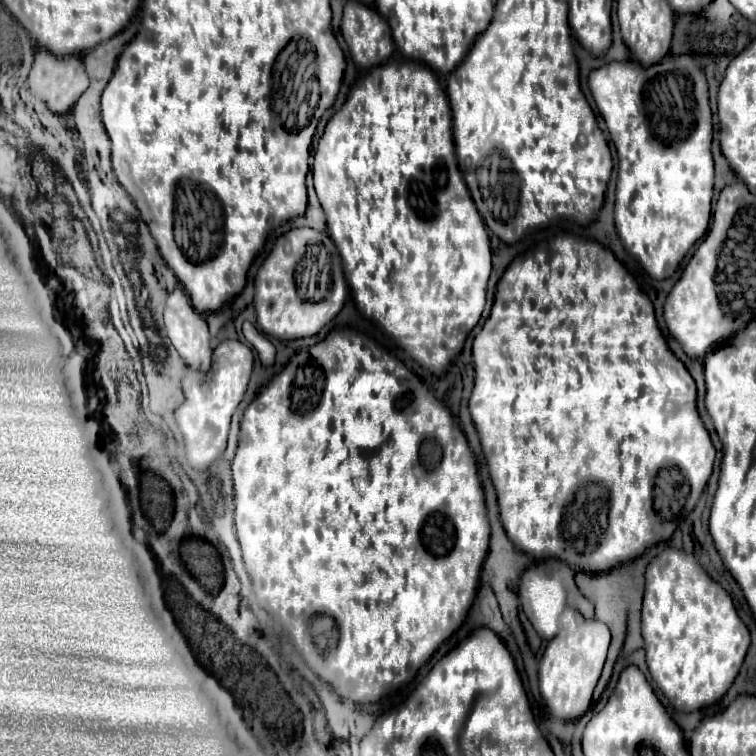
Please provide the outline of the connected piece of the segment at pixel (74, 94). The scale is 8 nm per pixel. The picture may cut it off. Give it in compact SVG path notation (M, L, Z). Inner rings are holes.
M39 50L35 54L35 64L29 74L29 90L33 92L35 98L43 100L53 114L69 112L73 108L75 100L79 100L79 96L87 90L87 84L89 84L89 78L87 78L81 58L77 58L77 56L57 58L57 56L49 54L47 50Z

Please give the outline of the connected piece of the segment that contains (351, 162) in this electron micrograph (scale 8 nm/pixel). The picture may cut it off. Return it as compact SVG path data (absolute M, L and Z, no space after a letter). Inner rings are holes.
M411 60L385 62L369 70L343 108L327 122L315 150L313 178L327 216L327 232L339 248L359 312L377 320L419 366L439 376L463 350L467 334L481 318L491 274L491 248L487 226L457 166L451 108L435 74Z

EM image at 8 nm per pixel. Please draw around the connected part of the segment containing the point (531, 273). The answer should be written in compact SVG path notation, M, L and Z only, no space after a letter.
M561 234L554 239L551 252L543 252L542 249L539 249L529 255L517 256L509 264L509 268L505 270L505 274L501 276L501 280L497 284L495 302L491 308L493 312L489 314L481 332L473 340L475 388L473 388L473 394L469 400L469 412L471 412L473 424L477 428L477 434L479 434L481 446L483 446L483 454L487 460L487 468L489 468L489 474L491 474L491 480L495 486L495 492L497 492L501 522L503 522L509 540L515 544L515 548L519 552L523 552L523 554L559 552L559 548L563 548L563 540L559 540L559 512L563 512L563 504L567 504L567 496L571 496L571 492L577 492L579 482L599 482L601 486L605 486L609 490L611 528L607 528L607 540L603 540L603 544L599 544L599 552L591 552L591 556L587 556L587 564L603 564L603 568L599 568L599 572L593 572L593 574L603 574L615 566L621 566L623 562L635 560L649 546L661 542L661 540L657 540L657 530L669 532L667 534L669 538L673 536L675 524L667 524L667 520L659 520L659 528L657 528L657 516L655 516L655 510L651 504L651 488L655 484L655 476L657 476L659 468L679 468L679 472L685 476L685 480L691 486L691 494L689 494L687 502L689 502L689 506L693 506L693 504L697 504L697 500L713 472L715 448L713 448L709 432L701 424L701 418L695 408L695 398L697 398L695 382L693 382L691 374L689 374L689 384L679 374L677 368L683 368L683 364L679 366L677 358L673 354L669 356L671 350L667 348L667 342L661 336L661 330L657 328L653 304L639 290L635 278L617 262L617 258L607 248L599 246L597 242L575 238L570 234Z

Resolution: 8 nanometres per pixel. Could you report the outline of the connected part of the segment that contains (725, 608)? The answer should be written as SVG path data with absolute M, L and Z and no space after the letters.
M667 548L647 566L641 626L651 678L679 712L719 702L739 674L751 644L731 596L707 576L693 554L677 548Z

